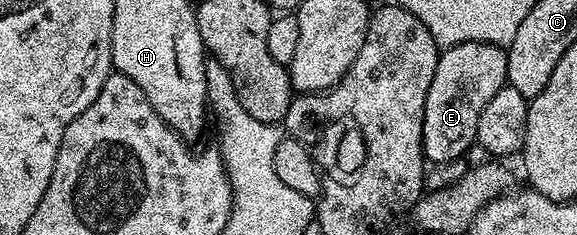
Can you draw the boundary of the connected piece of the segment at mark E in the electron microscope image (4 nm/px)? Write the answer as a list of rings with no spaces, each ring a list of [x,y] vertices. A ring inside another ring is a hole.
[[[464,42],[451,48],[441,49],[436,62],[436,74],[432,74],[432,86],[428,86],[428,102],[424,102],[424,134],[422,155],[431,165],[450,164],[458,160],[470,147],[475,147],[478,138],[480,114],[496,90],[507,87],[506,48],[484,42]]]

